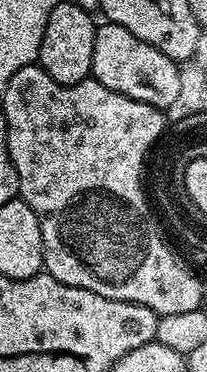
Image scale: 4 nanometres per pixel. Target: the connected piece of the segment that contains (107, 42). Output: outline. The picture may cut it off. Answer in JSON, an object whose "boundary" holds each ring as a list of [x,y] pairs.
{"boundary":[[[105,21],[98,26],[91,75],[107,85],[107,89],[115,89],[115,93],[123,93],[152,107],[169,109],[181,95],[181,71],[177,67],[180,67],[178,60],[167,57],[167,53],[159,53],[159,49],[147,45],[147,41],[139,41],[139,37],[127,33],[123,25]]]}

